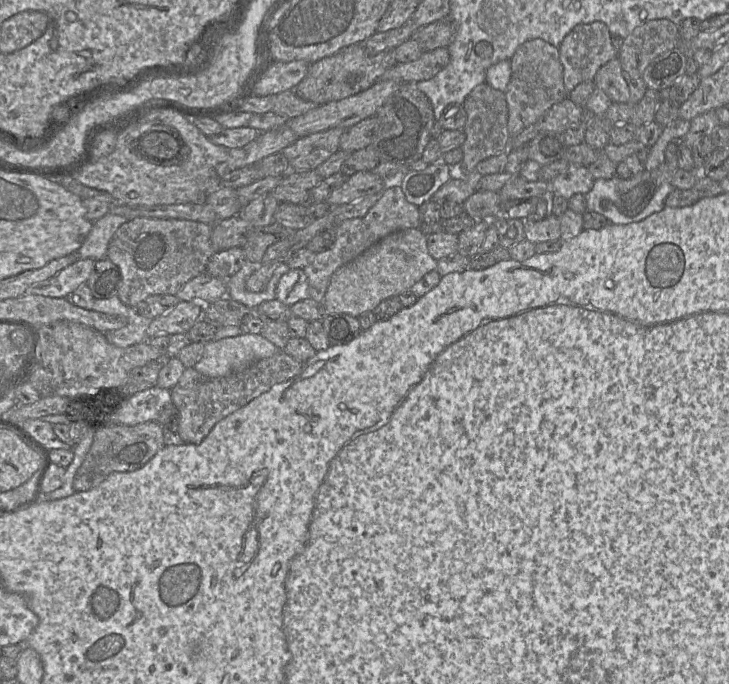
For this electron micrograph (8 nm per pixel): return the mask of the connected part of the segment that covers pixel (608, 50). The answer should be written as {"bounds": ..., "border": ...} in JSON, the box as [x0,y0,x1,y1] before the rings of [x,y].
{"bounds":[559,21,618,92],"border":[[[601,21],[576,25],[562,40],[559,54],[563,66],[563,81],[568,92],[582,82],[593,81],[603,65],[618,57],[618,52],[611,42],[609,28]]]}

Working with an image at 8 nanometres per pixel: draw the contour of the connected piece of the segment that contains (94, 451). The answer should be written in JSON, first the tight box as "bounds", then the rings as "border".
{"bounds":[74,421,165,492],"border":[[[156,421],[134,426],[109,425],[94,431],[92,445],[74,477],[75,492],[88,491],[98,486],[111,473],[132,472],[143,467],[165,446],[164,430]]]}

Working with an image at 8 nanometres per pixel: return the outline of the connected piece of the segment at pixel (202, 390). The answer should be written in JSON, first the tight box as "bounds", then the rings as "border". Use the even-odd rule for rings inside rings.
{"bounds":[171,350,303,444],"border":[[[280,350],[269,358],[256,361],[244,369],[222,377],[208,377],[194,367],[185,368],[178,383],[171,388],[172,404],[179,413],[177,433],[184,443],[200,444],[217,423],[268,392],[273,386],[296,376],[303,364]]]}

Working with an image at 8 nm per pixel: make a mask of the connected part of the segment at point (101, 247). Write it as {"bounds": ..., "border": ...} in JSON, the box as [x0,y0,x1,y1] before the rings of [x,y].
{"bounds":[77,213,126,261],"border":[[[108,213],[93,222],[90,232],[77,250],[78,259],[99,261],[107,258],[108,245],[113,235],[126,221],[120,215]]]}

